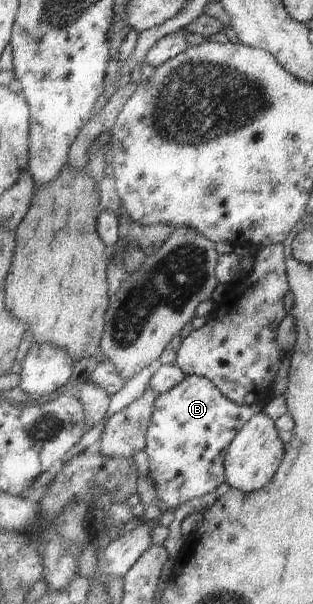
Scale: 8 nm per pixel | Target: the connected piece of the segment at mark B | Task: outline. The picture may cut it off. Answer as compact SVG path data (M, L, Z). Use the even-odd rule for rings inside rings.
M187 375L176 387L157 394L155 410L147 433L145 452L149 456L148 477L156 490L157 504L174 509L190 499L208 495L227 481L225 460L238 432L263 409L258 405L241 406L227 398L207 377Z

